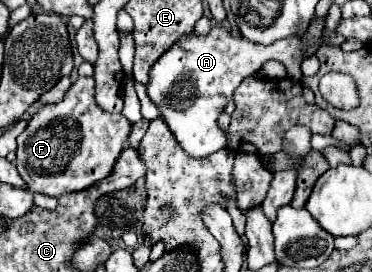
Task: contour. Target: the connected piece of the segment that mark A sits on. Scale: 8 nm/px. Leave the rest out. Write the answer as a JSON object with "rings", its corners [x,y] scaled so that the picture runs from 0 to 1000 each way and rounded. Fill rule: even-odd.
{"rings":[[[583,92],[556,129],[508,121],[465,158],[465,173],[444,188],[406,246],[395,349],[433,408],[433,438],[449,452],[492,555],[513,577],[556,577],[589,548],[605,548],[616,526],[616,504],[583,460],[583,438],[621,371],[642,305],[728,217],[755,224],[782,290],[809,298],[809,210],[809,136],[755,143],[723,173],[691,173],[691,158],[659,158],[659,143],[626,136],[605,99]]]}

